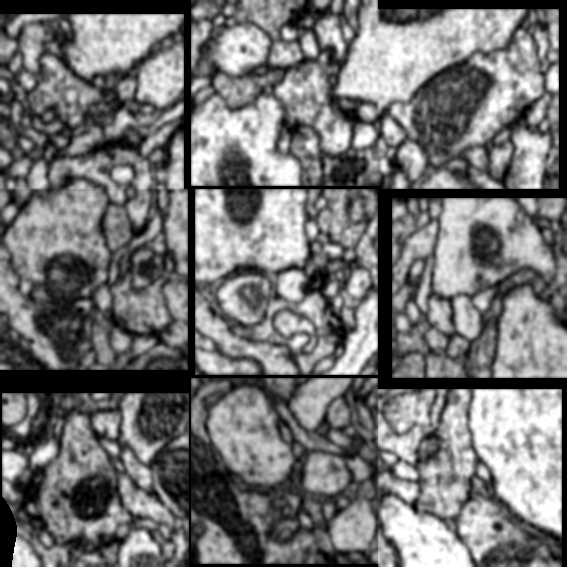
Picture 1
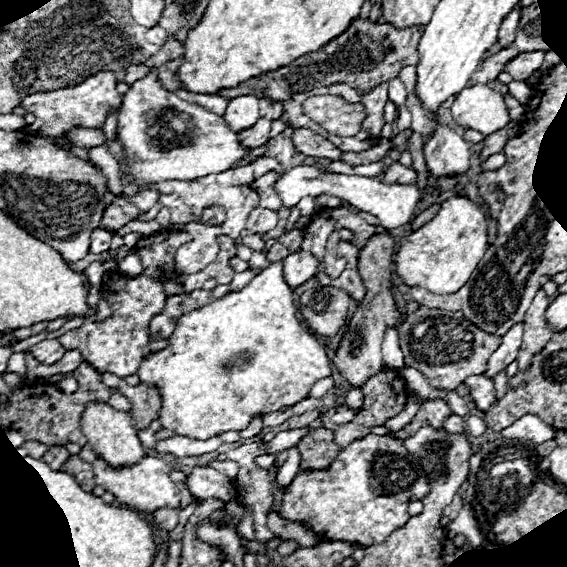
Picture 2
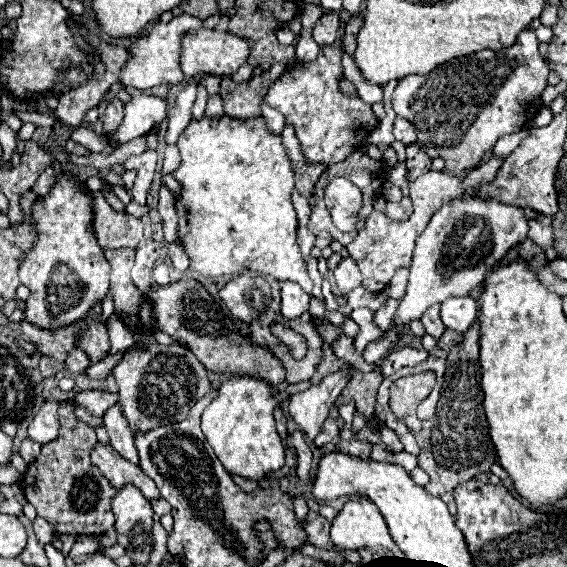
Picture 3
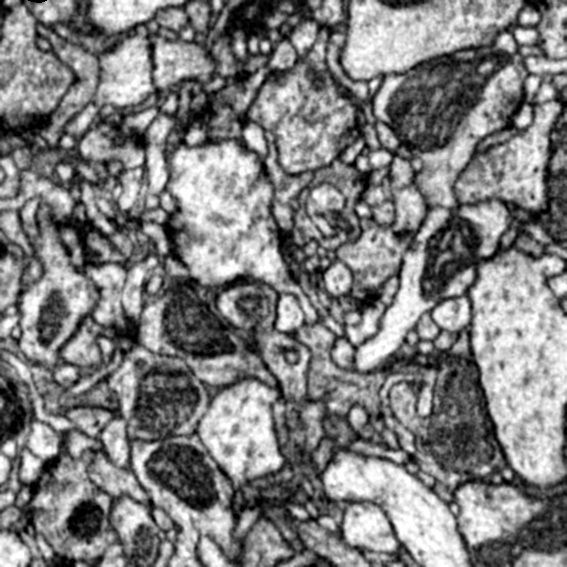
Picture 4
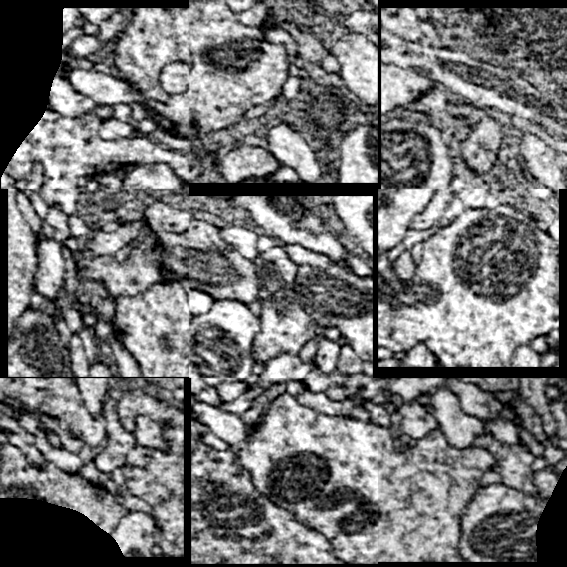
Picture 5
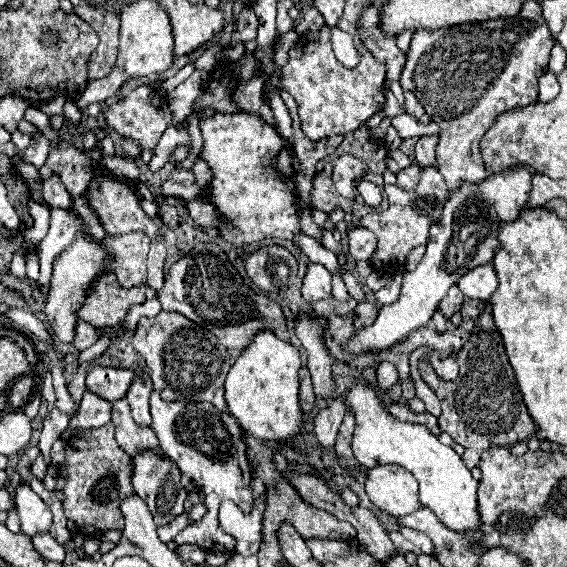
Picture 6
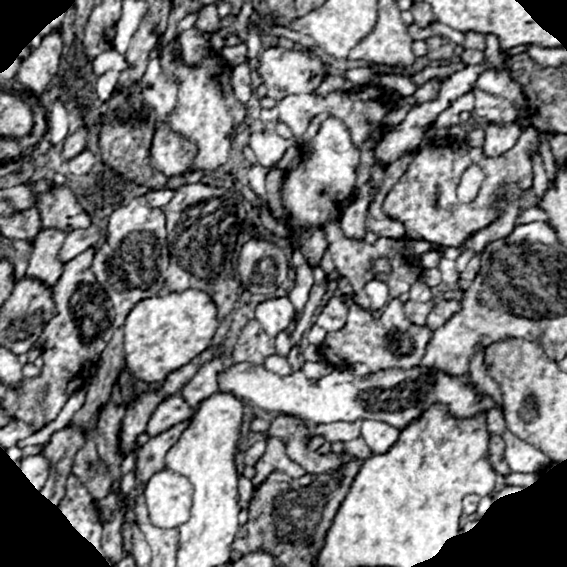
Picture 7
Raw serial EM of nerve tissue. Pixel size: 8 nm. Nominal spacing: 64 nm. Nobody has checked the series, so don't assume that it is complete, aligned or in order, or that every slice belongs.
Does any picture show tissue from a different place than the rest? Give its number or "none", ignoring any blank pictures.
5

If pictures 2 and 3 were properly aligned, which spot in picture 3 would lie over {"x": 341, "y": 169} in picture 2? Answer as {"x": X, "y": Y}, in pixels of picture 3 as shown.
{"x": 362, "y": 376}

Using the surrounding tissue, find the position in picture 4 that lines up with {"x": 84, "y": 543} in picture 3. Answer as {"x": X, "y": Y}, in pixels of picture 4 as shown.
{"x": 90, "y": 563}

